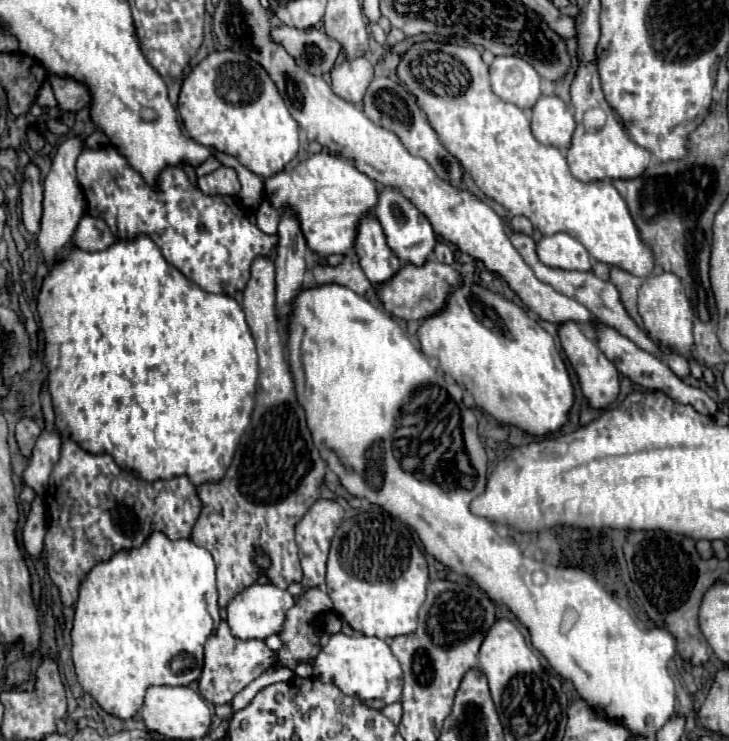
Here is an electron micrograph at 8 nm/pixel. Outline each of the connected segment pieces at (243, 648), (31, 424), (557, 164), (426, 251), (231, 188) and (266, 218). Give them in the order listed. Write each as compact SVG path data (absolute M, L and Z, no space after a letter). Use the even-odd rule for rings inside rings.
M218 626L204 646L204 668L198 678L198 690L206 702L228 704L234 694L244 690L262 672L272 668L272 664L274 652L262 640L240 640L230 634L228 626Z
M22 416L18 420L18 424L16 424L16 442L18 442L18 450L24 458L30 458L34 442L40 436L40 432L42 432L42 428L32 418Z
M424 40L412 44L402 56L398 68L398 78L406 84L410 94L416 96L418 106L428 116L428 122L440 136L444 148L458 158L464 170L472 176L476 186L494 202L498 202L512 216L526 216L534 228L538 228L544 236L566 232L572 238L580 240L582 246L590 252L590 256L598 262L606 262L618 266L634 276L650 276L652 274L652 252L640 240L640 232L624 204L622 196L616 192L612 182L580 182L570 174L566 158L554 146L540 144L532 130L530 118L524 110L514 104L502 102L490 88L488 66L482 62L480 50L474 46L460 46L454 42L434 42Z
M382 188L380 190L380 204L374 210L378 222L382 224L382 230L386 234L386 242L390 246L390 250L398 256L398 260L406 262L406 264L414 264L414 266L422 266L426 264L428 256L434 252L436 246L436 234L428 222L428 218L416 208L412 206L410 200L404 200L404 196L400 196L400 192L396 192L394 188Z
M218 168L216 172L198 178L198 186L204 194L228 194L228 196L236 196L240 192L240 182L238 182L238 174L234 168Z
M264 200L260 206L258 206L258 212L256 212L256 224L262 232L268 232L268 234L276 234L276 224L280 220L280 210L274 208L268 200Z

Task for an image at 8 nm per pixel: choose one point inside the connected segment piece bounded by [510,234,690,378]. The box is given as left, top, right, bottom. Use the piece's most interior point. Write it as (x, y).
(600, 297)

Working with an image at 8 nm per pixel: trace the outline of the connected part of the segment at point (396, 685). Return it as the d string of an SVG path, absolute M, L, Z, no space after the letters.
M342 632L332 634L328 644L314 658L312 666L318 680L336 684L344 694L358 698L370 708L382 710L384 706L398 702L402 696L402 668L388 644L380 638L368 638L364 634L346 636Z

